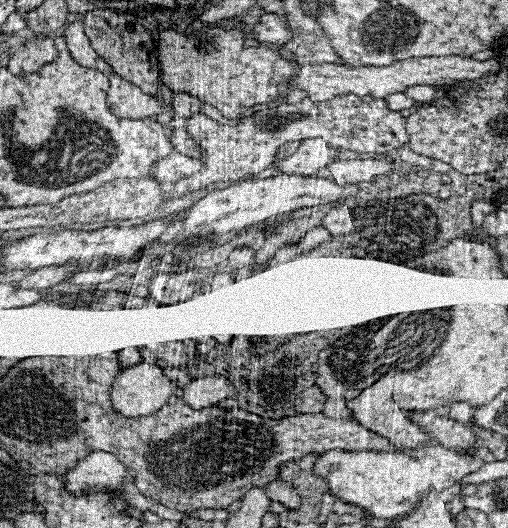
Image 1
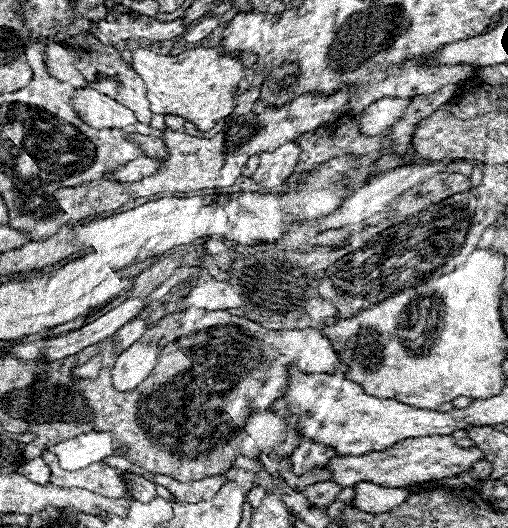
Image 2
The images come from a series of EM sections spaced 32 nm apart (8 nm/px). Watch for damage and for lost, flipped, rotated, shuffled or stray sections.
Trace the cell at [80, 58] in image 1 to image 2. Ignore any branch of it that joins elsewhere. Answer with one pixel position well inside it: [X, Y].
[62, 62]

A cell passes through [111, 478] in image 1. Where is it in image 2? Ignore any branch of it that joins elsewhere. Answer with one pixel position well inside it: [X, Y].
[80, 453]

